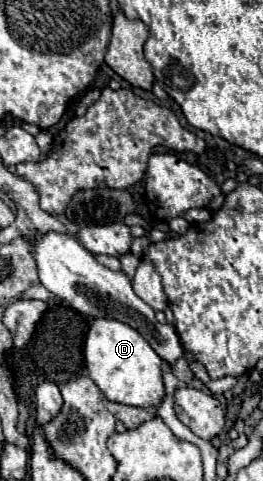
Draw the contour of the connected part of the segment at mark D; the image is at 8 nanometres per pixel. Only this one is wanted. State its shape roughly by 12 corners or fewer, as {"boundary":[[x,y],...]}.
{"boundary":[[91,320],[89,378],[107,400],[157,408],[163,360],[125,322]]}

